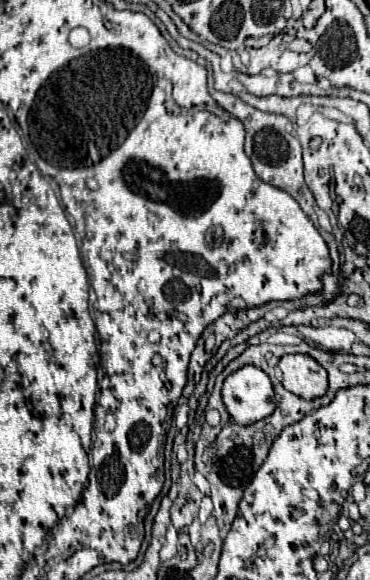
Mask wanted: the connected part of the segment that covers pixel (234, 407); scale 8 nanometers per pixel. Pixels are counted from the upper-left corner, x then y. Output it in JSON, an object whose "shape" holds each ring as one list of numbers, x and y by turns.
{"shape":[[244,366,230,374,222,386,222,398,232,420,240,426,256,424,276,410,272,382,256,366]]}

